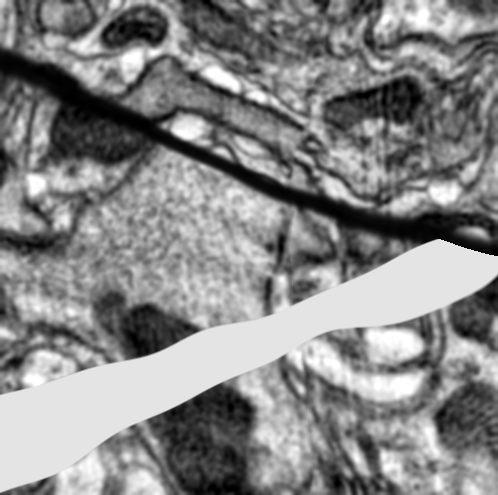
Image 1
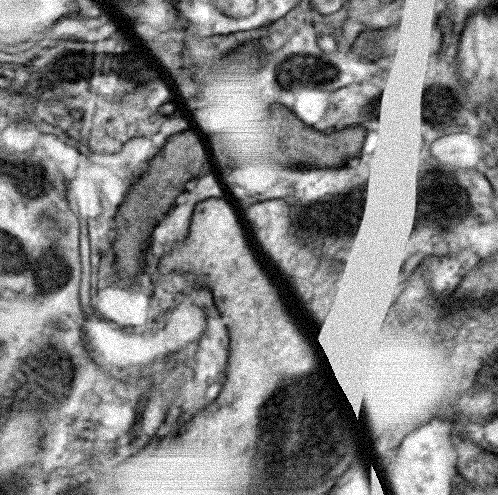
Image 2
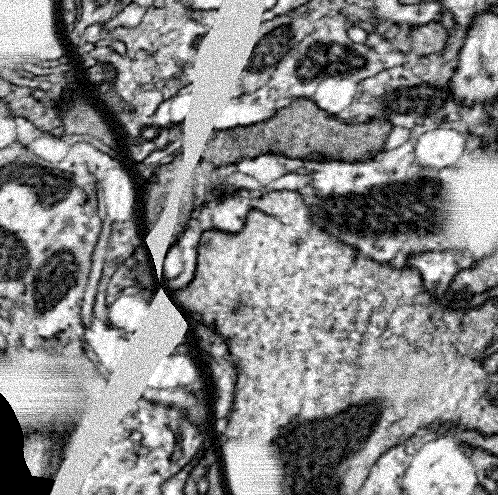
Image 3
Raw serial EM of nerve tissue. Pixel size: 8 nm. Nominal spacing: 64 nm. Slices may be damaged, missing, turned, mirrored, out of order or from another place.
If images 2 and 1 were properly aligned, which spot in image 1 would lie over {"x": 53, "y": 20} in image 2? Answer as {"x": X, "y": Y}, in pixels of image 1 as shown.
{"x": 419, "y": 36}

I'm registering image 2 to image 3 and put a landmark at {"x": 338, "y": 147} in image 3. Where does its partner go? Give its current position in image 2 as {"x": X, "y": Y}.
{"x": 316, "y": 157}

